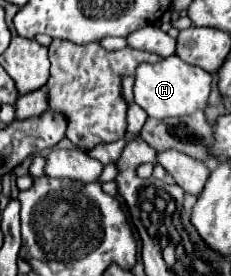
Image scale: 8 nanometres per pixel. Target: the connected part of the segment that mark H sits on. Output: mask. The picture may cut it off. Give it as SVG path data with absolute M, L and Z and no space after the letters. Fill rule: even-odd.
M177 55L161 59L159 63L141 63L135 73L135 103L145 109L149 117L165 119L165 117L183 117L191 115L197 109L205 111L209 93L211 93L211 75L201 67L189 65Z

